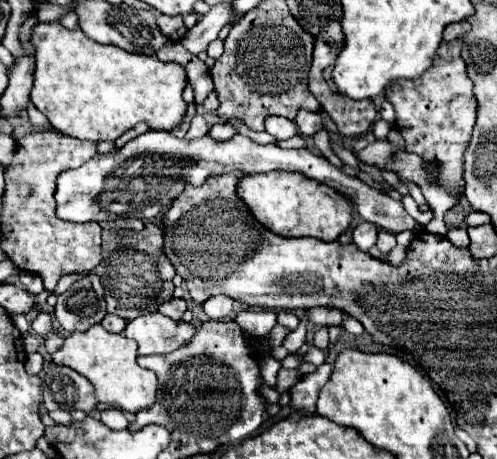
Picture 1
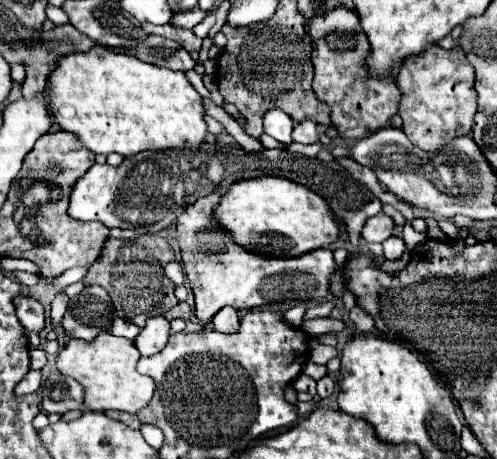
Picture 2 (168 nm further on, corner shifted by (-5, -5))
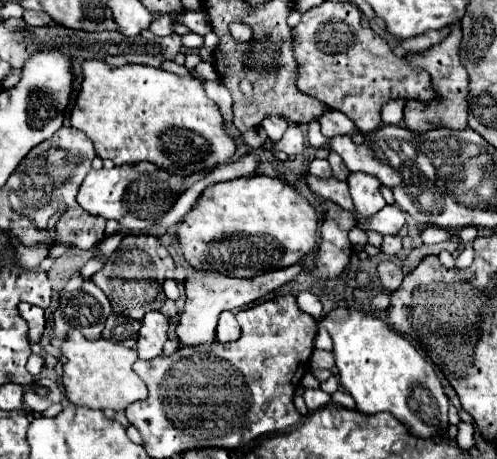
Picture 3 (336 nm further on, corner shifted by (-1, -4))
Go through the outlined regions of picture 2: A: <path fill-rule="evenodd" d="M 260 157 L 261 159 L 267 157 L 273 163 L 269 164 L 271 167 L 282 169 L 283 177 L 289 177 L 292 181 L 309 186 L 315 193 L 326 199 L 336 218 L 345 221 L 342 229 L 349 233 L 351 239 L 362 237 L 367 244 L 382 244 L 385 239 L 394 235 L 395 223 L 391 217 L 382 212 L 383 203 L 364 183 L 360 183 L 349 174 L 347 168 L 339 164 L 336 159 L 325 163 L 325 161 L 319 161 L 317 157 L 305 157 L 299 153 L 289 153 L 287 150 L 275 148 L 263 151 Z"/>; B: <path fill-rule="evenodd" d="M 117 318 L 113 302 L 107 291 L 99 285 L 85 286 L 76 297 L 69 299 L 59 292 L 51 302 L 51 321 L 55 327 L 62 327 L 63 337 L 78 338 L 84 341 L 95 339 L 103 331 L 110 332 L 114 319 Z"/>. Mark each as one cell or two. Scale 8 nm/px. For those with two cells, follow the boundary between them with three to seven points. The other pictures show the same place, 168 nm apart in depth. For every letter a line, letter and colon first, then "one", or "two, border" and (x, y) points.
A: two, border (381, 212), (374, 214), (364, 223), (360, 232), (361, 236)
B: two, border (70, 299), (61, 318), (62, 326)

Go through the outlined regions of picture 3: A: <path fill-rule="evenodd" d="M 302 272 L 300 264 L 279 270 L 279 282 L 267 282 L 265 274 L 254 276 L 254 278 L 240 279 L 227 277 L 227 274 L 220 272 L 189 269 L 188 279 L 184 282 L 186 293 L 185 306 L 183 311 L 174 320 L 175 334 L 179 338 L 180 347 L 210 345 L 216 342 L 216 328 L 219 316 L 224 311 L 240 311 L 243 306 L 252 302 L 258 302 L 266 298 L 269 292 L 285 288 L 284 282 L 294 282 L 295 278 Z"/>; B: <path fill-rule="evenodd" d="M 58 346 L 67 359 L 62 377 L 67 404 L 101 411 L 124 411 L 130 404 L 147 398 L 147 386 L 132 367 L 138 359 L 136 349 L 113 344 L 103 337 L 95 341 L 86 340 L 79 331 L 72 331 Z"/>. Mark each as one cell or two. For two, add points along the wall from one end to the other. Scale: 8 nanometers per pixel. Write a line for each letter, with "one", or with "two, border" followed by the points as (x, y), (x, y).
A: one
B: one

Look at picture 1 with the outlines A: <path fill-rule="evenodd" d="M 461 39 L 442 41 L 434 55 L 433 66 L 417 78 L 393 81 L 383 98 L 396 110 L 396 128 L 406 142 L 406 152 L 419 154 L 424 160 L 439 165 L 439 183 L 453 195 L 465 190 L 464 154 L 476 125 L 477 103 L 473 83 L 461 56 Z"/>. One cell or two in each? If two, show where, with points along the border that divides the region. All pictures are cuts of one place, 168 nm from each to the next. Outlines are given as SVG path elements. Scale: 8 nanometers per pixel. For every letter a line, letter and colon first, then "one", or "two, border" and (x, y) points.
A: one

